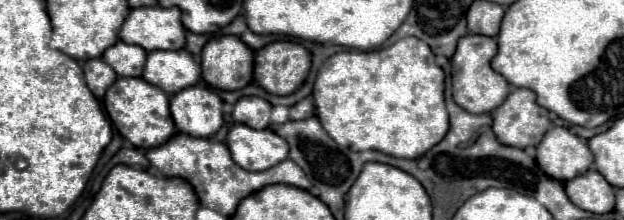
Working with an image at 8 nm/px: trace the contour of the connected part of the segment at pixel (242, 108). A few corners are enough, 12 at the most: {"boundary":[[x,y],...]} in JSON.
{"boundary":[[246,96],[234,104],[232,118],[262,130],[270,124],[272,106]]}

